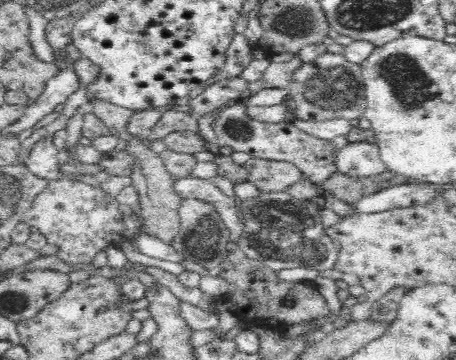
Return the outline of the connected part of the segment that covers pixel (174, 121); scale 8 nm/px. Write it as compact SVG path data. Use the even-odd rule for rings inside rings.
M171 107L163 110L157 123L146 133L144 142L150 144L154 141L161 141L168 133L185 130L192 131L201 135L201 129L197 123L197 118L191 114L191 111L175 111Z

